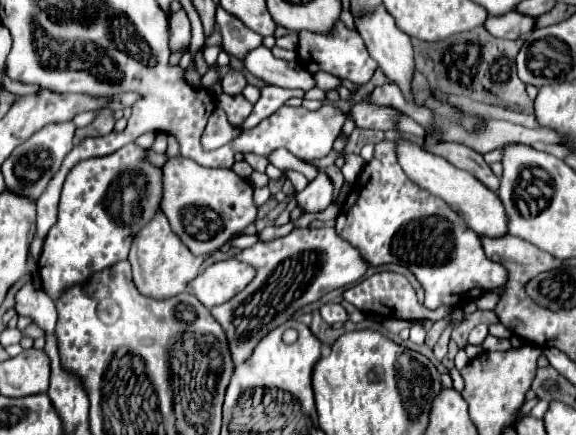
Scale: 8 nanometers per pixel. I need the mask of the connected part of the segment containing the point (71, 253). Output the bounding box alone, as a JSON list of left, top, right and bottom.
[39,143,163,299]

